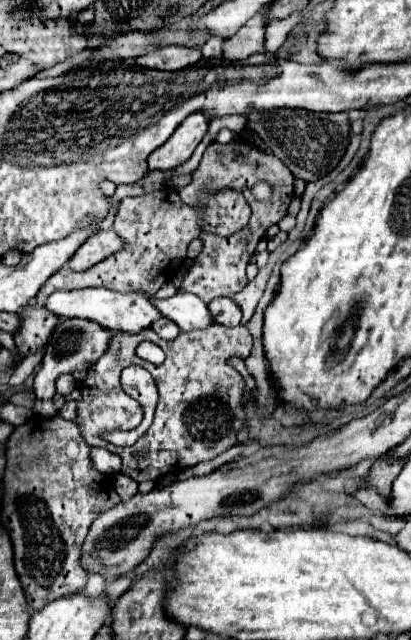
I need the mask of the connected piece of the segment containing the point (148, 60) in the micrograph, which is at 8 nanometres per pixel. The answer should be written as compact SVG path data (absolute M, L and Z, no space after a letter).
M161 47L161 49L155 49L151 53L137 57L137 65L159 69L159 71L179 71L179 69L195 65L195 61L199 61L199 59L201 59L199 49Z

